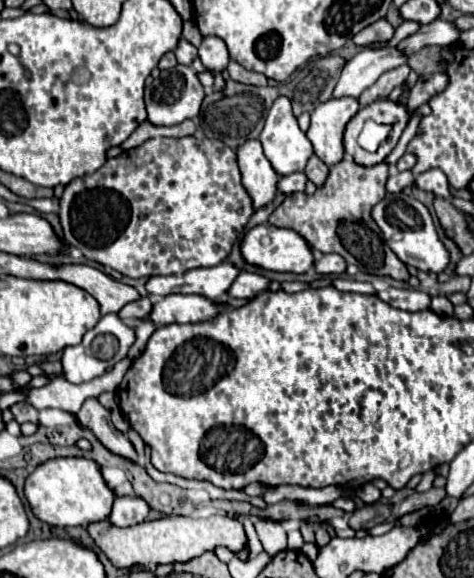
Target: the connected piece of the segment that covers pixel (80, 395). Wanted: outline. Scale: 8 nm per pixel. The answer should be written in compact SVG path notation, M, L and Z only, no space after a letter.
M129 362L115 364L113 370L83 382L83 384L71 384L63 376L55 376L49 384L43 388L33 388L29 392L29 402L39 410L39 408L59 408L71 414L77 414L79 408L87 398L97 398L99 394L107 390L115 390L119 382L123 380L123 374L127 372Z

